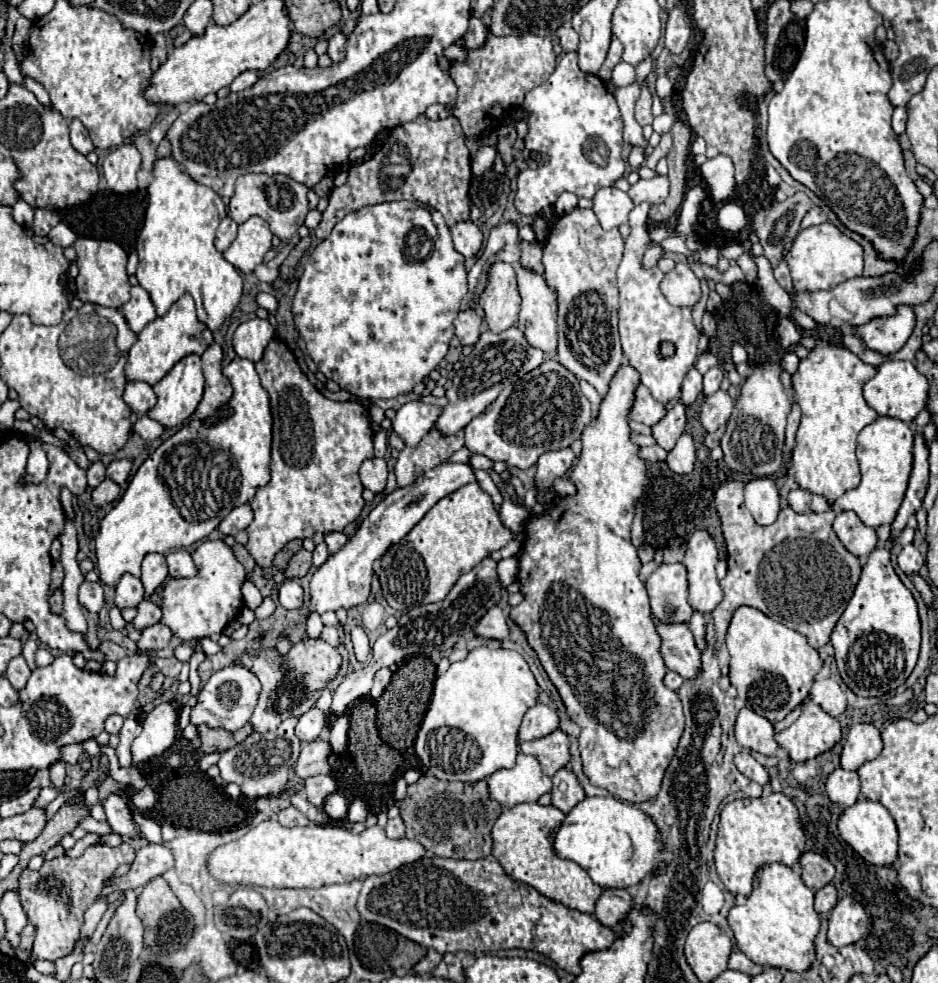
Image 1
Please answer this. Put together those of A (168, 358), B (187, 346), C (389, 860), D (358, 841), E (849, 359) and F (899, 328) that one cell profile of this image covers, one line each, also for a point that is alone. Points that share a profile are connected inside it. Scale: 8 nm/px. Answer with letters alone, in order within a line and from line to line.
A B
C D
E
F

